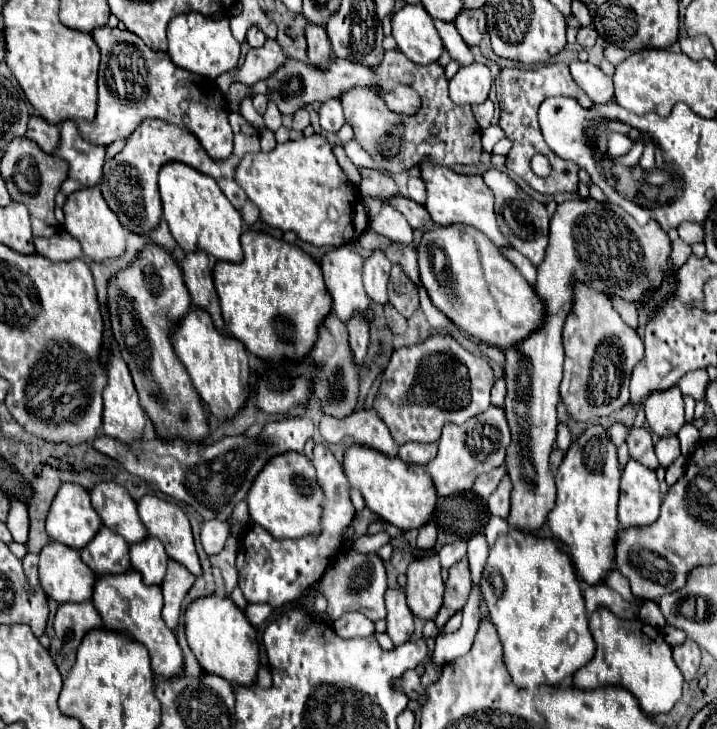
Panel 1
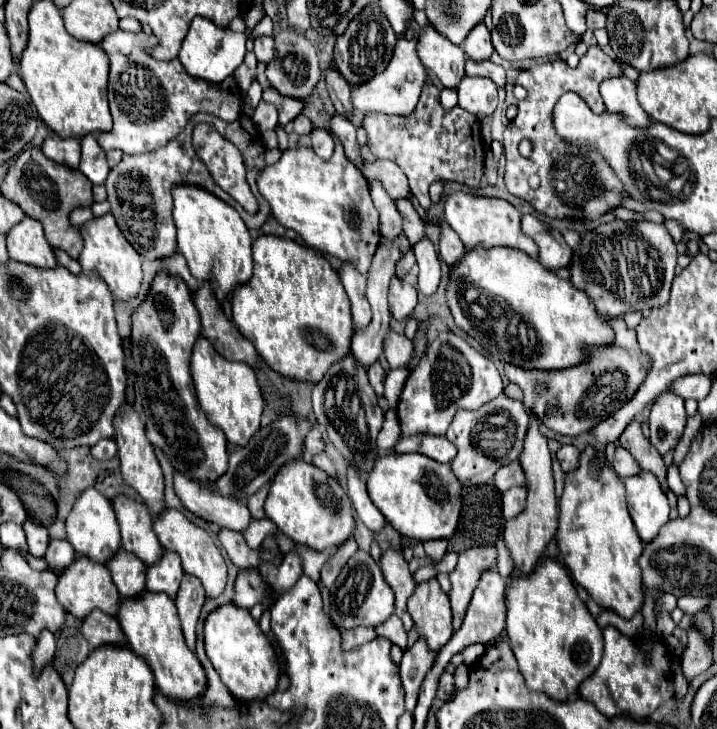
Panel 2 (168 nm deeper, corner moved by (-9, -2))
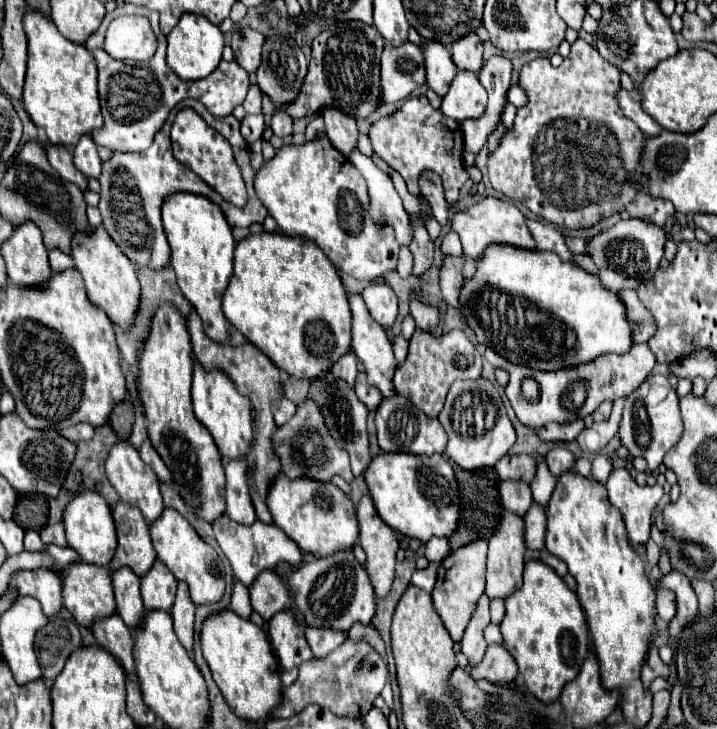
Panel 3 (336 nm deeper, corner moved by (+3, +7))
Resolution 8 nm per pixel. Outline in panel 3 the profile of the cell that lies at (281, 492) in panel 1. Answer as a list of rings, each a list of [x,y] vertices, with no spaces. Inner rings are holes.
[[[280,473],[266,495],[266,505],[272,513],[274,523],[284,529],[284,533],[298,543],[300,551],[314,553],[318,557],[328,557],[336,549],[350,549],[358,541],[356,511],[348,495],[344,495],[336,485],[322,483],[316,479],[300,477],[288,479]]]

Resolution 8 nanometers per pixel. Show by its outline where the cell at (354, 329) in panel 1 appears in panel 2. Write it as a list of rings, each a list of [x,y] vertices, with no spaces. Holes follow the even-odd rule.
[[[380,362],[372,364],[370,370],[368,370],[368,380],[370,380],[370,384],[372,384],[372,388],[374,388],[374,392],[376,392],[378,396],[384,394],[384,378],[386,378],[386,372],[384,372],[384,368],[380,366]]]

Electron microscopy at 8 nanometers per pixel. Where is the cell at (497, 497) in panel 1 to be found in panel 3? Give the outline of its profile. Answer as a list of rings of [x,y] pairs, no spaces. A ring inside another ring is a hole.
[[[502,481],[500,483],[500,503],[506,511],[524,515],[532,505],[530,485],[524,481]]]

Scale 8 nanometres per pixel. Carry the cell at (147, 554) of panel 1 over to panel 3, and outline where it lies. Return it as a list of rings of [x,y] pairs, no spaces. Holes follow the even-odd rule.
[[[154,561],[152,569],[140,577],[140,589],[146,609],[170,611],[176,593],[176,577],[172,577],[170,569],[162,561]]]

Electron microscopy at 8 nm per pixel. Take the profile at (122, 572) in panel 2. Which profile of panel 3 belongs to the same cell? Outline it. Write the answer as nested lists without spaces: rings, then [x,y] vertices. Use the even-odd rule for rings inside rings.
[[[120,567],[110,569],[110,579],[114,585],[118,615],[128,627],[136,625],[136,621],[140,621],[140,613],[144,611],[140,597],[140,577],[130,567]]]

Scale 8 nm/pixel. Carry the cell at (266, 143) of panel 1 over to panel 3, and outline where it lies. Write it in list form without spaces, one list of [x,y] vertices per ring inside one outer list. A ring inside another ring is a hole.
[[[256,141],[256,143],[252,143],[252,145],[250,145],[250,159],[252,159],[252,167],[258,171],[258,169],[262,167],[262,163],[264,163],[260,141]]]

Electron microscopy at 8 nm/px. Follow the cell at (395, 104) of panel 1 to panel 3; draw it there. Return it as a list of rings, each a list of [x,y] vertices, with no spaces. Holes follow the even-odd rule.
[[[406,41],[402,45],[392,45],[386,43],[382,57],[380,57],[380,105],[404,101],[412,95],[414,89],[418,89],[426,81],[424,77],[424,61],[420,57],[420,47]]]

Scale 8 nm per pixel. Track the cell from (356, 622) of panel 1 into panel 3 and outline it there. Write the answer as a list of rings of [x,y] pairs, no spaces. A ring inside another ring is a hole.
[[[310,627],[310,629],[306,629],[306,637],[308,637],[308,645],[316,653],[316,657],[330,655],[346,641],[346,633],[336,631],[336,629]]]

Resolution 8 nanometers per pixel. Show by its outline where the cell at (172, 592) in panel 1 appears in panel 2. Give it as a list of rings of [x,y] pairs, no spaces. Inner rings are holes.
[[[184,574],[180,592],[178,592],[174,604],[178,608],[182,632],[186,636],[186,644],[190,650],[194,650],[194,646],[196,646],[196,624],[198,624],[198,616],[204,606],[204,600],[206,600],[206,594],[204,594],[202,582],[198,578]]]

